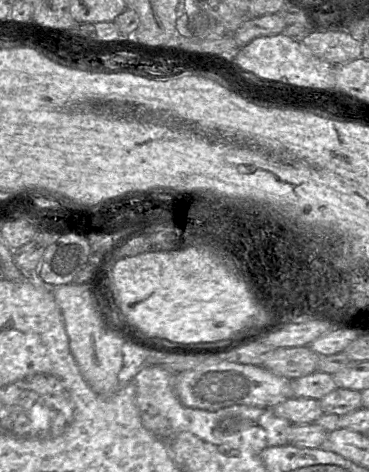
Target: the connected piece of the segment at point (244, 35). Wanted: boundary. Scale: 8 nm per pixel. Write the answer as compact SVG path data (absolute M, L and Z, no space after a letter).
M266 14L244 22L235 32L234 39L238 47L243 47L253 39L282 33L287 26L285 20L277 14Z

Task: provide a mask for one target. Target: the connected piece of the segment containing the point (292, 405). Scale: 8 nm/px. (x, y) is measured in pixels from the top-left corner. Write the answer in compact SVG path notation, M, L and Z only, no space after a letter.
M291 397L270 409L277 417L300 425L312 424L324 414L319 400L311 398Z

